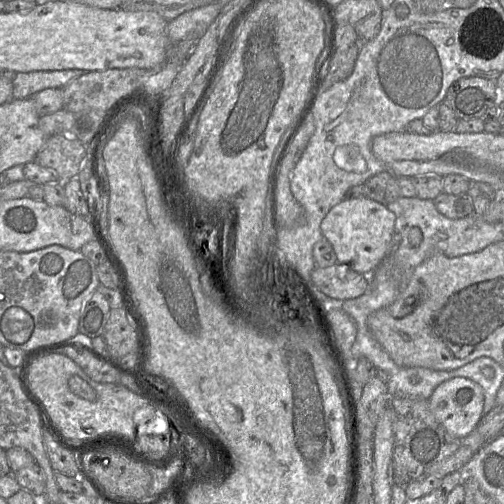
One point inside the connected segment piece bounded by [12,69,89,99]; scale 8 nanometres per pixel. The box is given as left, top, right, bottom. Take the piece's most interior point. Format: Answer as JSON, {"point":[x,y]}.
{"point":[25,84]}

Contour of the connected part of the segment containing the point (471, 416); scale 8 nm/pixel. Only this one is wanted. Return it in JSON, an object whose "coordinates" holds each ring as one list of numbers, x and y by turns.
{"coordinates":[[455,377,441,383,428,401,436,420,458,439,469,435,483,417,483,388,468,378]]}

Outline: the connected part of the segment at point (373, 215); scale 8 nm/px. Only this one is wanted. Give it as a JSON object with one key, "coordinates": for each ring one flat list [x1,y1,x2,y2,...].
{"coordinates":[[366,196,344,198,335,205,321,222,321,232,332,245,337,264,371,275,389,255,389,244,395,231,396,216,385,204]]}

